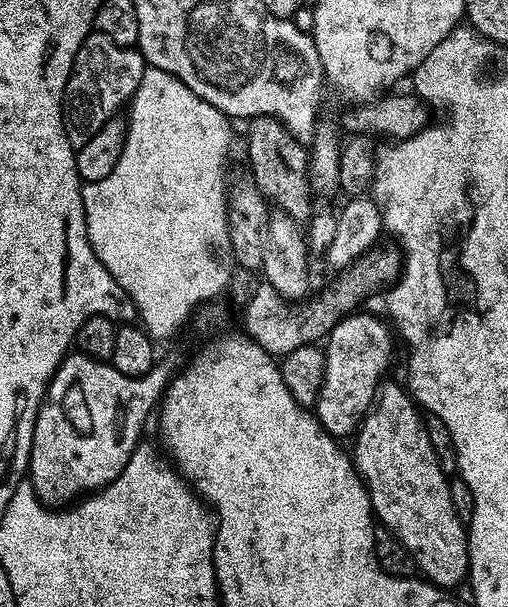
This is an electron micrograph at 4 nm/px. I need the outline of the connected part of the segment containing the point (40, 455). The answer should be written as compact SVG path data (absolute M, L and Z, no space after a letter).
M79 351L69 352L48 384L46 400L40 404L34 423L32 453L28 457L26 477L34 492L40 495L40 502L49 507L64 507L81 495L104 489L111 481L118 479L126 463L130 463L130 453L141 444L143 437L140 436L144 433L148 416L151 413L153 416L166 385L180 372L185 361L186 357L180 352L172 351L165 356L163 354L144 376L131 377L122 375L122 371L109 362L96 361Z

